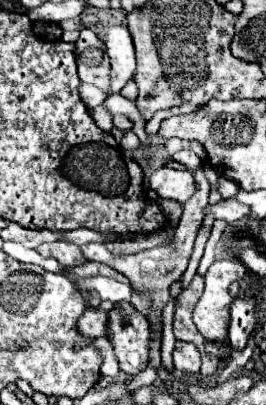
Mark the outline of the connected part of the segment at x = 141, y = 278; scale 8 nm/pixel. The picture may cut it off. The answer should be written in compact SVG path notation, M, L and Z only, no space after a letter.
M203 171L199 173L193 173L195 175L195 183L197 183L197 191L193 193L193 197L183 205L183 215L181 215L181 221L177 225L177 231L175 231L175 237L173 237L173 245L171 247L155 247L155 249L147 249L147 251L141 251L141 253L135 253L135 255L125 255L125 257L119 257L119 255L113 255L109 253L109 249L105 247L105 243L85 243L81 245L81 251L85 253L85 257L89 261L99 261L99 263L105 263L105 265L111 265L113 269L121 271L123 275L129 277L131 281L131 287L135 293L139 295L147 295L151 299L151 311L153 311L153 331L157 331L161 327L161 315L163 315L163 309L167 305L167 301L171 299L169 297L169 287L173 281L179 281L183 271L187 269L187 261L189 261L189 255L193 251L193 243L195 243L195 237L197 237L197 231L201 227L201 221L203 221L203 205L207 205L207 199L209 199L209 181L205 179Z

